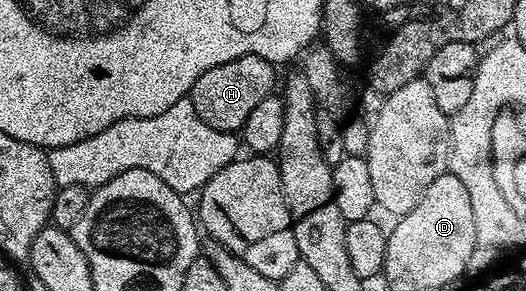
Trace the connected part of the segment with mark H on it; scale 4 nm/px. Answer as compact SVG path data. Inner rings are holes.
M236 57L236 61L224 61L224 65L216 65L196 77L196 85L192 85L188 98L196 113L200 113L200 121L212 125L212 129L238 133L248 113L252 113L252 109L256 109L256 105L275 90L274 71L275 64L264 57Z

